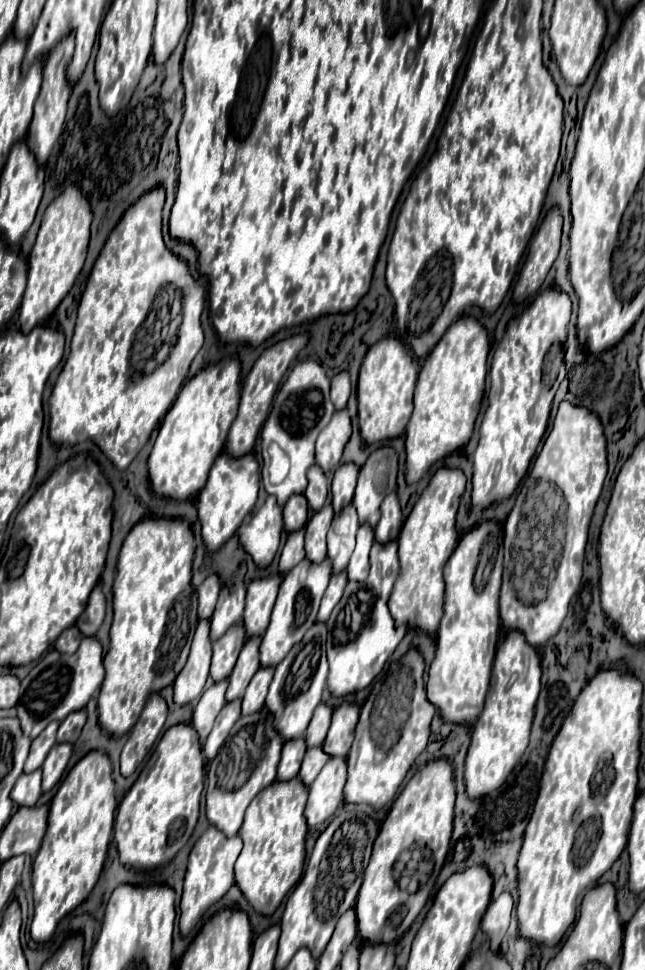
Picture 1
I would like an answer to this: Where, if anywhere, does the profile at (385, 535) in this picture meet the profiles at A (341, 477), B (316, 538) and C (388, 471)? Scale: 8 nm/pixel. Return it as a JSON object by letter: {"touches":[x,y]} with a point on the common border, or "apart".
{"A":"apart","B":"apart","C":{"touches":[380,506]}}

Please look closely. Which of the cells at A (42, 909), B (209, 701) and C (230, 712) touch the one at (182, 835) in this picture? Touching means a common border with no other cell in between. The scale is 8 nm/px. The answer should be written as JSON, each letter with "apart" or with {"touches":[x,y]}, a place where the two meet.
{"A":{"touches":[115,812]},"B":{"touches":[196,732]},"C":{"touches":[203,753]}}

